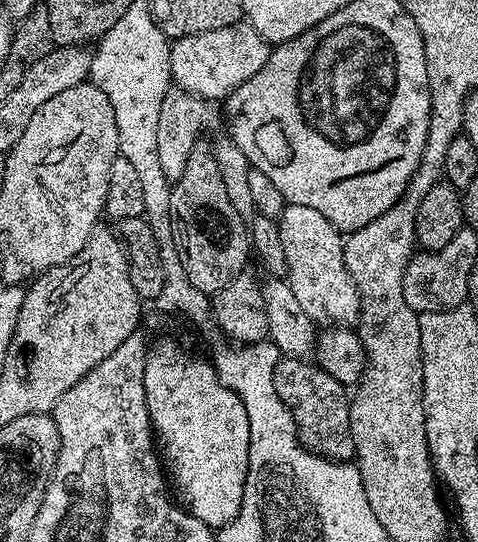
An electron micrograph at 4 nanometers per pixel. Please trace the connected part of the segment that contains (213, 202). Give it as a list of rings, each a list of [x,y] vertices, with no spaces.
[[[200,139],[189,153],[185,169],[181,177],[171,186],[171,223],[175,245],[179,248],[181,267],[197,287],[197,291],[208,295],[214,295],[222,291],[237,275],[248,268],[247,253],[249,257],[249,225],[237,210],[233,203],[229,203],[229,194],[225,192],[225,183],[221,179],[221,167],[217,167],[215,150],[212,142]]]

